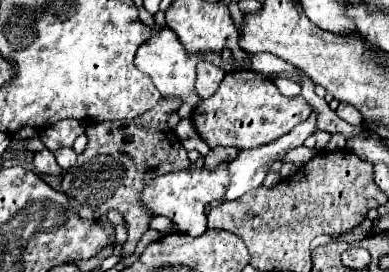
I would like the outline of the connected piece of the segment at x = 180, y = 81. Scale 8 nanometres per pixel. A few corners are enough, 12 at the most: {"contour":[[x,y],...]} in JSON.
{"contour":[[170,28],[158,30],[136,52],[162,96],[196,100],[196,66],[222,68],[222,54],[189,56]]}

